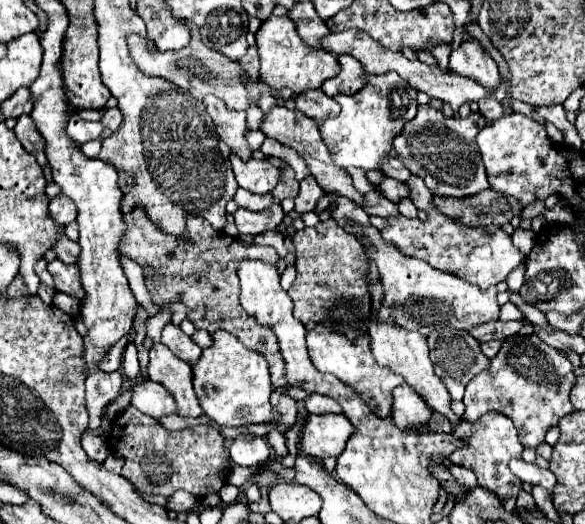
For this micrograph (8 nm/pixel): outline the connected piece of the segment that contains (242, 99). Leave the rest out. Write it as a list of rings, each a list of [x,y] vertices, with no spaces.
[[[188,23],[190,27],[190,33],[192,33],[192,41],[188,47],[180,49],[180,51],[166,51],[166,53],[150,53],[146,49],[146,43],[142,37],[138,35],[128,35],[128,49],[130,49],[130,55],[132,59],[136,61],[136,65],[146,73],[146,75],[158,75],[158,77],[164,77],[172,83],[176,83],[180,89],[188,91],[188,89],[194,89],[196,93],[204,95],[208,91],[216,91],[224,97],[224,103],[230,107],[230,109],[236,109],[236,111],[246,111],[250,107],[250,101],[258,103],[260,95],[264,91],[272,93],[274,97],[282,97],[284,101],[286,99],[296,99],[298,95],[284,89],[284,91],[276,91],[272,87],[268,87],[268,83],[264,83],[262,79],[252,79],[240,65],[240,61],[232,61],[216,51],[212,51],[210,47],[206,47],[200,39],[200,33],[198,33],[198,27],[194,23]]]

